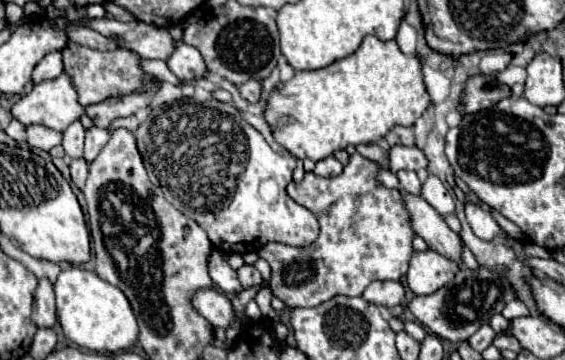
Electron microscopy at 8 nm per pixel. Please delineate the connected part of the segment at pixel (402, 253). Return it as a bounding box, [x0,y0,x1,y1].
[258,153,416,307]

